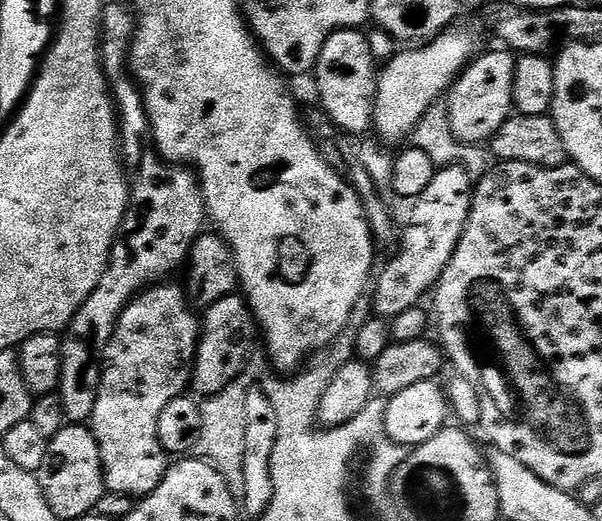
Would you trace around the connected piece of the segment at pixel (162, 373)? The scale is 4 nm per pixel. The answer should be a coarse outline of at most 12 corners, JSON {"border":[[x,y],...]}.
{"border":[[160,281],[125,305],[90,420],[105,488],[158,489],[158,417],[189,390],[201,320]]}

